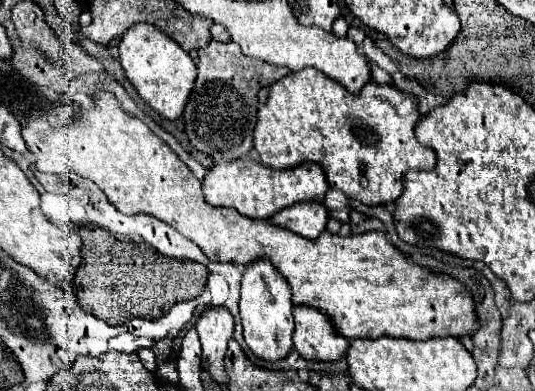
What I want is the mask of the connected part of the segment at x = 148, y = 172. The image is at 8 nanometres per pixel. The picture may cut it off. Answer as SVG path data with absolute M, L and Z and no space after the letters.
M100 93L100 99L96 99L94 107L86 108L76 105L75 102L64 105L57 100L42 108L42 111L32 111L26 127L22 129L22 137L30 153L34 153L34 165L38 171L60 177L76 174L94 181L120 213L146 213L158 217L160 221L168 223L184 237L194 241L210 261L250 265L262 257L270 259L270 263L286 277L292 289L294 305L308 305L328 315L334 323L336 333L344 339L378 339L386 335L418 341L446 335L462 337L478 329L478 317L474 313L470 291L464 285L458 285L454 277L430 273L420 265L408 261L392 243L386 241L386 235L382 231L368 231L344 237L324 231L318 239L312 241L282 227L276 227L270 221L248 219L244 215L238 215L238 211L226 207L210 207L204 201L200 181L178 159L178 155L158 135L154 135L146 123L126 115L110 93Z

